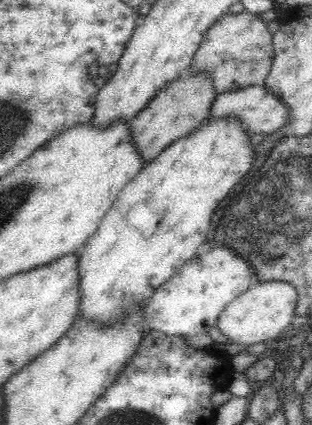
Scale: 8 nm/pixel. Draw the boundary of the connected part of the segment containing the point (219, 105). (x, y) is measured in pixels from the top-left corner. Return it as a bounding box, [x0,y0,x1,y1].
[204,85,288,135]

